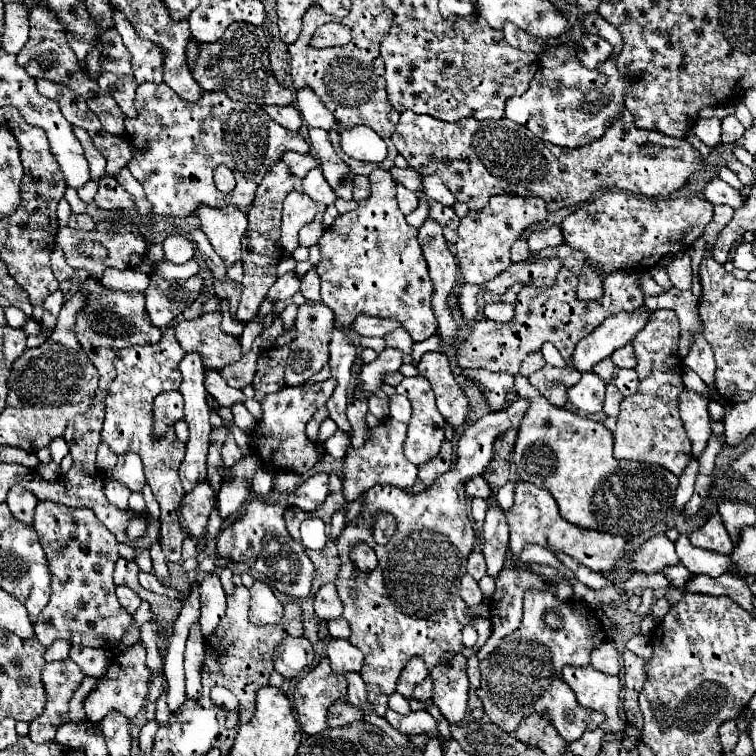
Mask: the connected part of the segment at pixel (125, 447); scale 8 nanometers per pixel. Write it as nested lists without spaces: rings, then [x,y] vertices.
[[[167,327],[163,331],[159,343],[121,349],[115,357],[117,375],[109,385],[105,399],[105,421],[101,429],[101,441],[107,443],[115,455],[133,451],[141,457],[145,479],[161,507],[161,547],[171,563],[177,563],[181,559],[181,543],[185,539],[181,525],[177,525],[177,505],[181,501],[181,493],[185,493],[177,469],[185,457],[185,443],[177,439],[173,427],[169,427],[165,435],[153,433],[153,399],[165,391],[179,391],[181,373],[177,365],[183,355],[185,351],[177,343],[173,327]]]

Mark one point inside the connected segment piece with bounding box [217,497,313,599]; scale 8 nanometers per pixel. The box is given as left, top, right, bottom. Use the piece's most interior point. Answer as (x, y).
(259, 539)

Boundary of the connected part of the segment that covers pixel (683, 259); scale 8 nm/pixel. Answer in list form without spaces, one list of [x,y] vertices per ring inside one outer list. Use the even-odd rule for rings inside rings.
[[[687,252],[679,253],[666,269],[673,286],[680,290],[690,290],[692,286],[691,258]]]

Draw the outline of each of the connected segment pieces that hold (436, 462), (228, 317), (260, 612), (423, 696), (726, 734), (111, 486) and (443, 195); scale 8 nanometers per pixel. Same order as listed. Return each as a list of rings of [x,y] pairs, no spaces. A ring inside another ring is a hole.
[[[443,441],[441,451],[437,453],[437,455],[441,455],[441,459],[439,457],[433,457],[423,467],[420,466],[418,468],[419,481],[423,481],[425,487],[429,487],[441,473],[449,471],[449,467],[451,467],[451,453],[453,453],[451,443],[449,441]]]
[[[221,301],[219,307],[223,311],[223,325],[221,325],[221,329],[225,329],[225,333],[229,333],[233,337],[239,337],[243,333],[245,325],[239,319],[233,319],[233,315],[229,311],[229,301]]]
[[[255,581],[251,587],[251,609],[249,619],[253,625],[277,623],[283,617],[283,605],[273,595],[271,587],[263,581]]]
[[[427,677],[423,683],[419,683],[419,685],[413,689],[413,697],[419,699],[419,701],[427,701],[427,699],[431,699],[431,689],[433,689],[433,683],[431,683],[429,677]]]
[[[727,721],[725,725],[721,725],[719,737],[721,737],[723,751],[725,751],[725,753],[733,751],[733,747],[735,747],[737,741],[739,741],[739,729],[737,729],[737,723],[735,723],[735,721]]]
[[[109,477],[109,483],[105,483],[103,491],[105,491],[105,495],[109,497],[109,501],[111,501],[117,509],[127,511],[127,499],[129,499],[131,491],[129,491],[125,485],[121,485],[121,483],[117,483],[117,481],[113,481],[113,479]]]
[[[423,175],[423,191],[433,199],[433,201],[439,201],[443,205],[453,205],[455,203],[455,197],[453,193],[445,187],[445,183],[437,177],[437,175]]]

